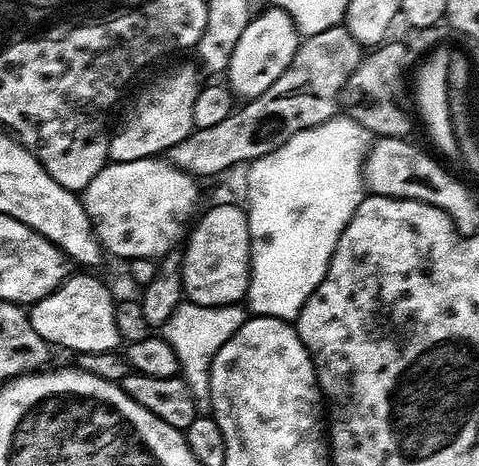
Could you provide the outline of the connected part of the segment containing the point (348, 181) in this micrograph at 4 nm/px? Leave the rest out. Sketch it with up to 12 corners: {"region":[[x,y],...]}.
{"region":[[335,116],[249,163],[251,315],[297,319],[362,203]]}

